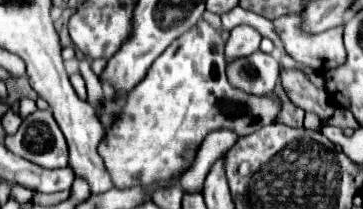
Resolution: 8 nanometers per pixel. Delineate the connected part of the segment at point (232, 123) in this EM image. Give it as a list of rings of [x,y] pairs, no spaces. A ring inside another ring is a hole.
[[[200,20],[198,26],[190,30],[190,34],[182,34],[182,38],[176,38],[166,48],[166,52],[156,58],[156,62],[150,66],[144,80],[128,92],[126,118],[122,118],[122,122],[114,122],[114,126],[106,130],[106,138],[98,148],[106,162],[106,168],[110,170],[110,176],[114,178],[116,188],[134,186],[136,174],[140,174],[140,182],[144,186],[164,182],[164,180],[174,182],[174,178],[180,178],[188,170],[190,162],[196,158],[196,152],[200,150],[204,138],[210,132],[228,128],[238,136],[246,136],[276,120],[276,116],[282,110],[282,100],[274,94],[256,96],[240,88],[234,88],[226,78],[224,66],[226,66],[224,38],[204,20]]]

